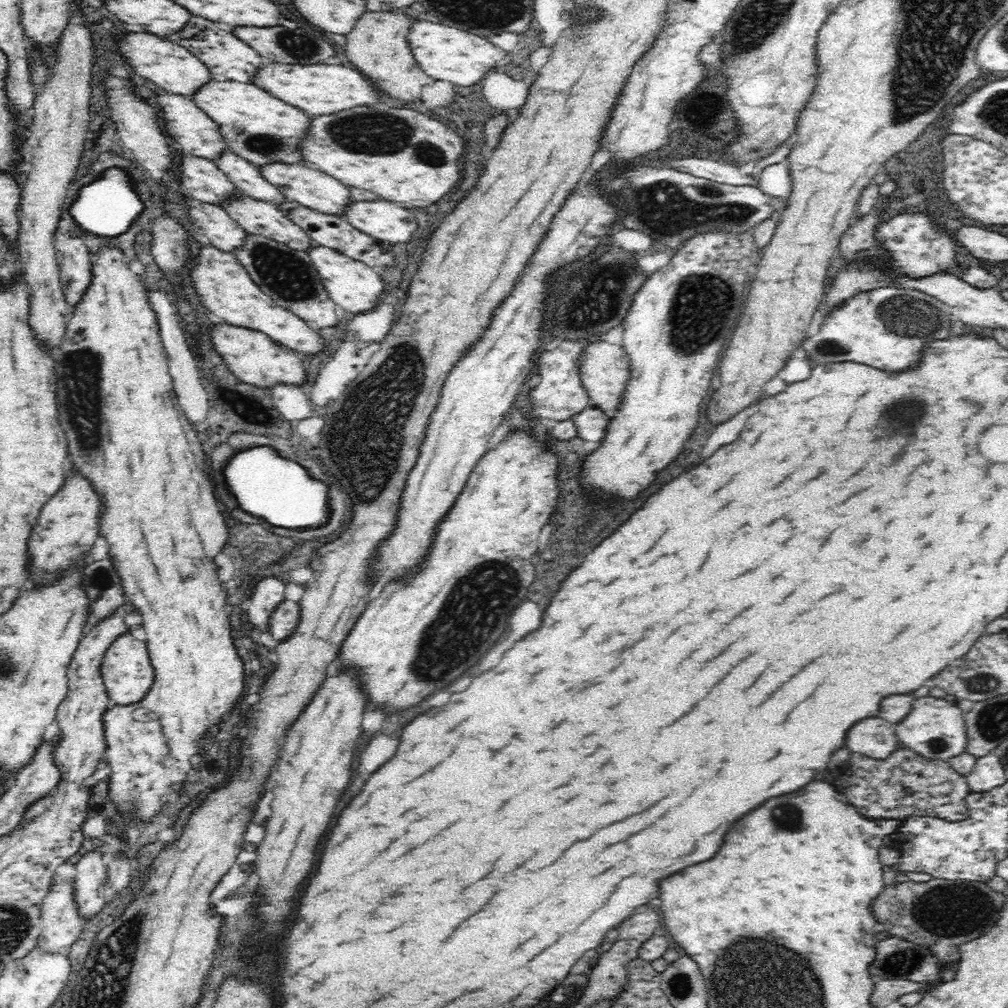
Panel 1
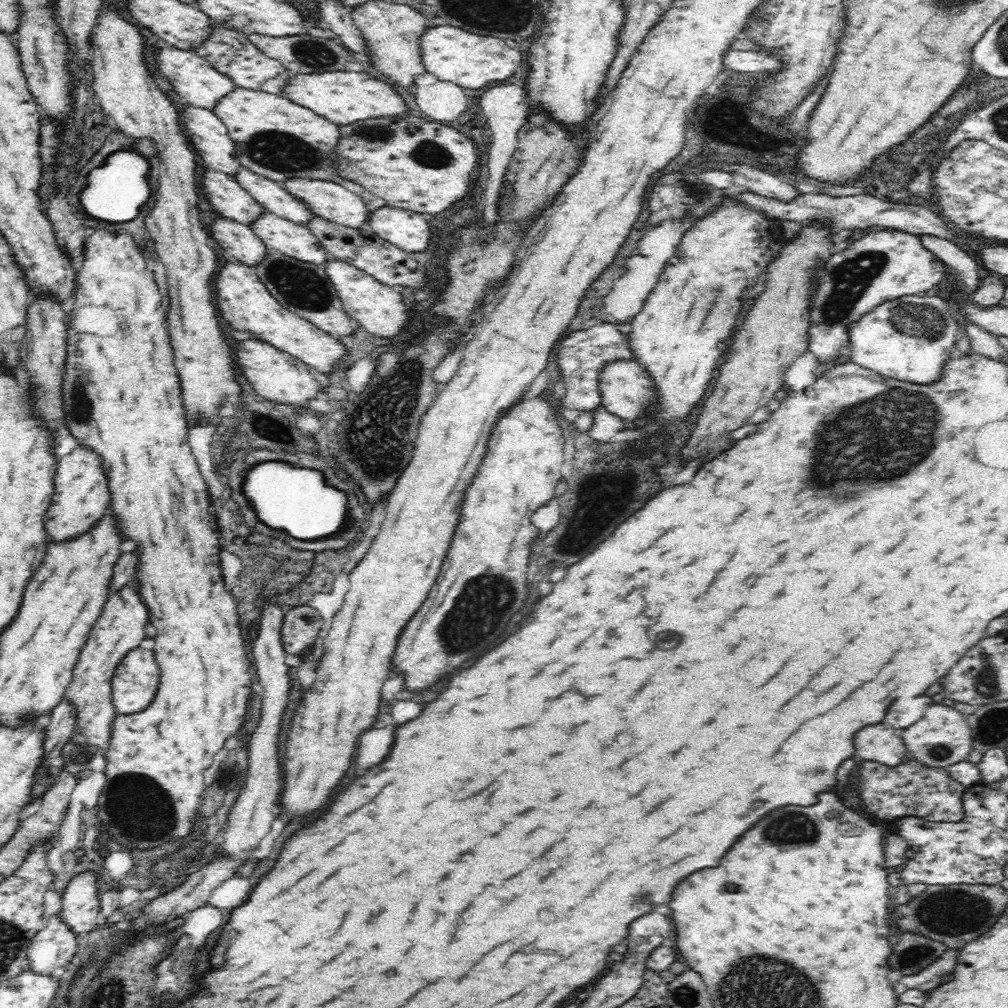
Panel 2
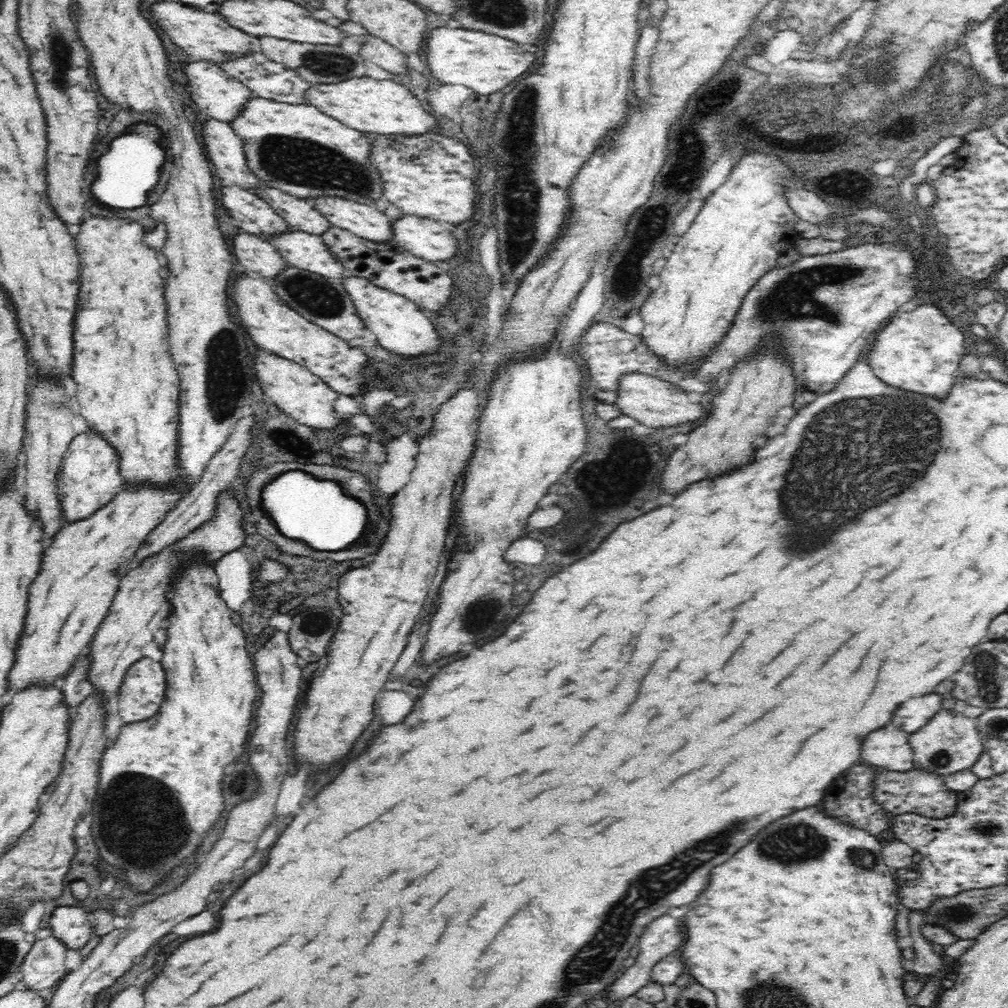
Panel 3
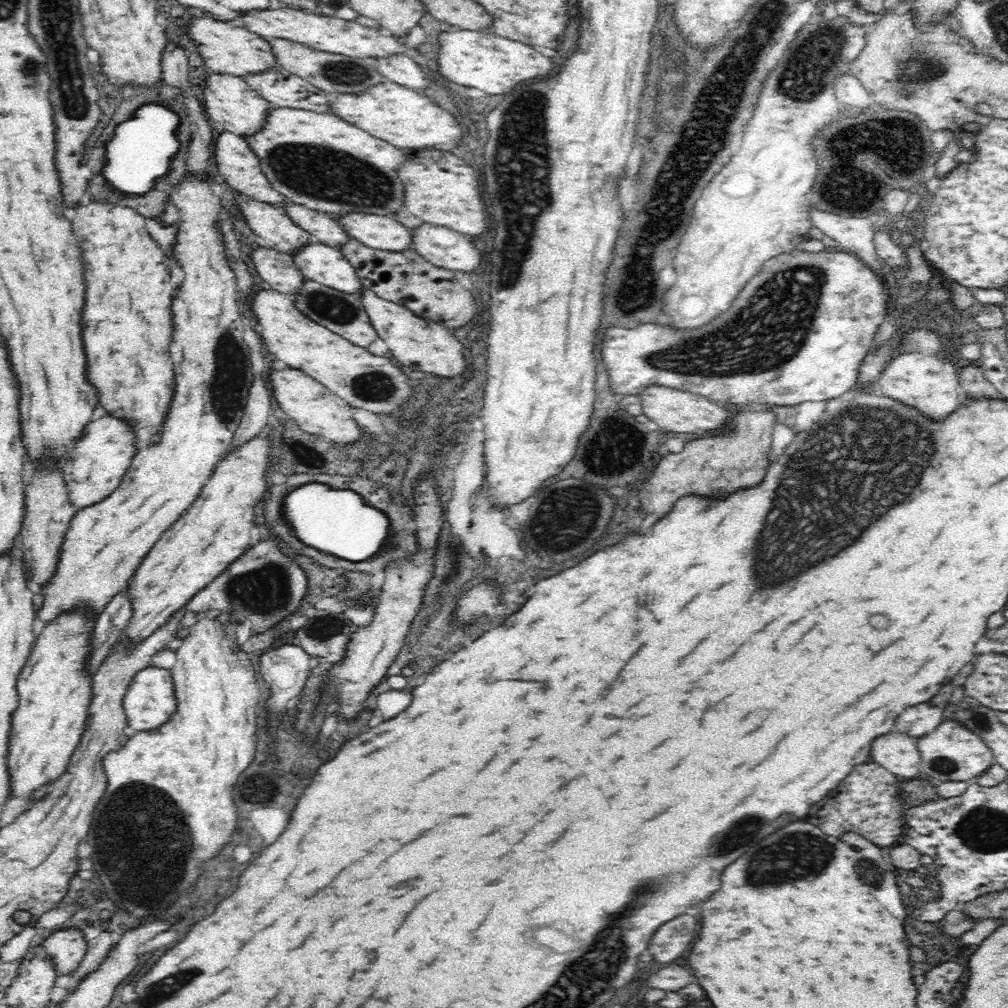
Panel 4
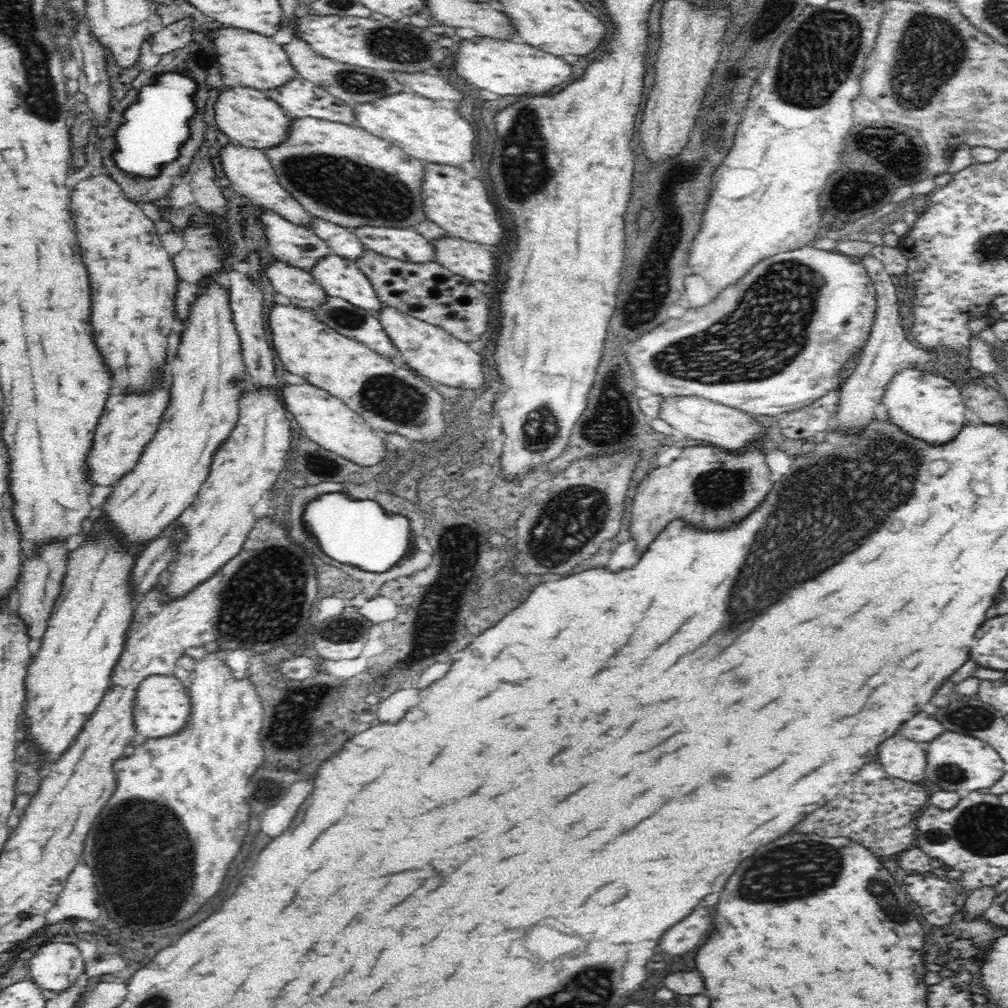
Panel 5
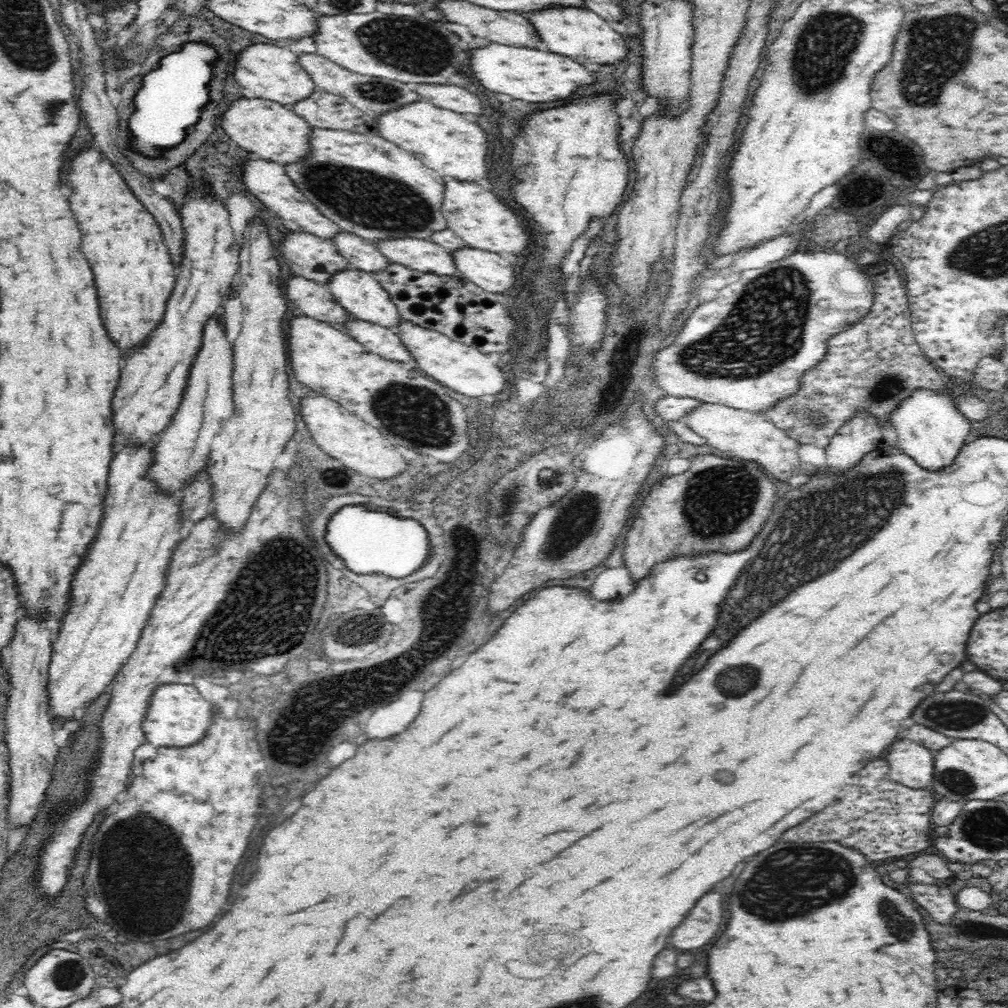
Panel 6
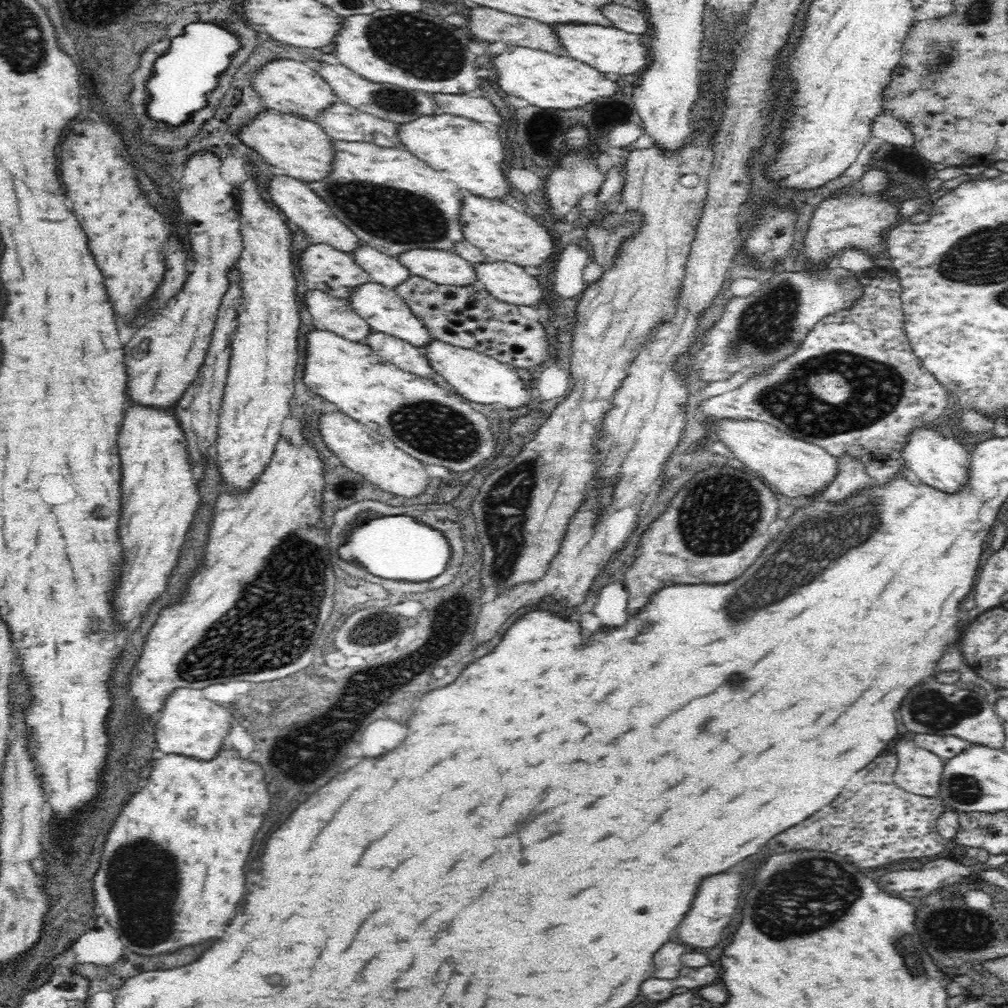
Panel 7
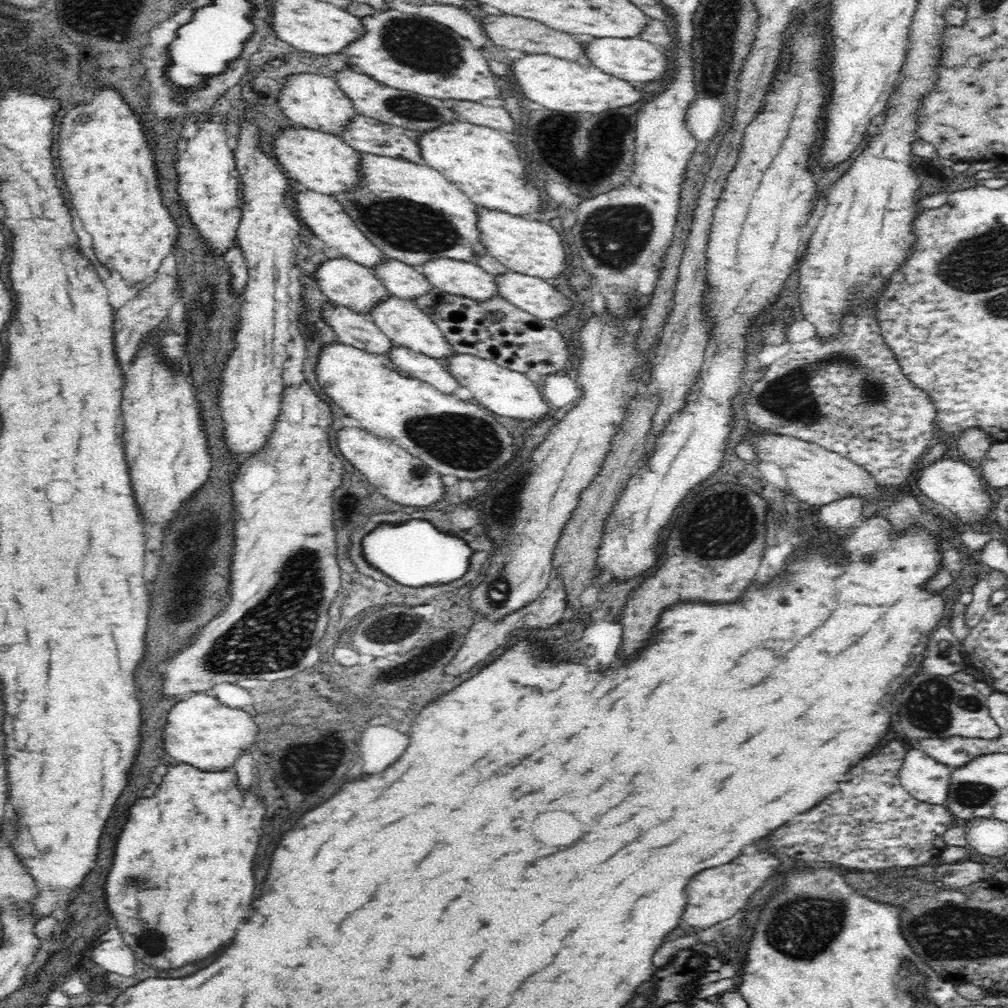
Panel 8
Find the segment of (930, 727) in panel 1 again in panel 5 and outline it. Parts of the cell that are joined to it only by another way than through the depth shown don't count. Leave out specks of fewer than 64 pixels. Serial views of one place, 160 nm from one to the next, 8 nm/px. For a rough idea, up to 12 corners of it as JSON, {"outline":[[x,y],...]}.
{"outline":[[947,730],[925,778],[965,798],[1007,774],[987,742]]}

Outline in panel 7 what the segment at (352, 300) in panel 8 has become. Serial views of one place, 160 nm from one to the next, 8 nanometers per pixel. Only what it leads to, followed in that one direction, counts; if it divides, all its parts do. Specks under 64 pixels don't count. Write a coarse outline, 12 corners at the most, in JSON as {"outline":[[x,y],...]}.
{"outline":[[309,245],[300,260],[308,290],[349,300],[372,277],[350,253]]}

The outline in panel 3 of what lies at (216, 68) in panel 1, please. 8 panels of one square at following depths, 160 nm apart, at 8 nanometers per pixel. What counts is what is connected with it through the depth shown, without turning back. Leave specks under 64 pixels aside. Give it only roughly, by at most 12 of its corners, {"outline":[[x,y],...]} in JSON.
{"outline":[[260,51],[220,68],[253,96],[310,105],[313,84]]}

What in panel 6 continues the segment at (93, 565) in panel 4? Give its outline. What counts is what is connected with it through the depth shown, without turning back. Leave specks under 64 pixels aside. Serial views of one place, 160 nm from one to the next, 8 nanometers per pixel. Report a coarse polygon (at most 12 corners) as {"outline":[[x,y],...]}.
{"outline":[[212,316],[183,400],[156,441],[166,491],[208,462],[233,411],[233,352]]}

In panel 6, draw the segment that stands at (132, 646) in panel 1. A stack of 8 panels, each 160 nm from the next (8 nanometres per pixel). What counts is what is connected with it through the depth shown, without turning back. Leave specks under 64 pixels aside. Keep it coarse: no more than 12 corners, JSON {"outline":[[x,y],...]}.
{"outline":[[188,684],[156,688],[147,742],[189,748],[208,735],[215,708]]}

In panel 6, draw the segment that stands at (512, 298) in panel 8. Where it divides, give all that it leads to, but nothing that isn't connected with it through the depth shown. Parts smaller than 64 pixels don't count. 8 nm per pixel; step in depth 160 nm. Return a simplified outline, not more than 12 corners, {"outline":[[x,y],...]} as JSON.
{"outline":[[478,248],[452,252],[460,276],[492,295],[518,286],[506,258]]}

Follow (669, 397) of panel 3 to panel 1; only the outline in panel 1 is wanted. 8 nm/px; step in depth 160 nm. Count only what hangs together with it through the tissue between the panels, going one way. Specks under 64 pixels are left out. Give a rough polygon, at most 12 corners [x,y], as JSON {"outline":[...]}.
{"outline":[[603,341],[584,350],[580,375],[592,406],[616,413],[630,357]]}

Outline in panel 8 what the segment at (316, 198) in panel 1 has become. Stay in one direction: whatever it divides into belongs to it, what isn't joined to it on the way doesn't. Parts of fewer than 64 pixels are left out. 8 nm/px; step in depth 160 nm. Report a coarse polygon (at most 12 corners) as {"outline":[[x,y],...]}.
{"outline":[[474,263],[418,267],[436,290],[478,302],[501,298],[496,277]]}

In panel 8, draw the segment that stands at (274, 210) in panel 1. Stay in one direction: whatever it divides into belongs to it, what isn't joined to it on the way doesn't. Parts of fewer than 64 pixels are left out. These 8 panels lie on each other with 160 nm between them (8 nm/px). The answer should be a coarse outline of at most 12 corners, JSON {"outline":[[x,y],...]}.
{"outline":[[390,296],[370,316],[396,348],[457,354],[412,301]]}

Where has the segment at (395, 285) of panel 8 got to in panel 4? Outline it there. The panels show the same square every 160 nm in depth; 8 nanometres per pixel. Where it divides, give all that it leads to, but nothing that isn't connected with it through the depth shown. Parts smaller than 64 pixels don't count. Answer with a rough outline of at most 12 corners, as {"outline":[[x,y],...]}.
{"outline":[[294,202],[284,206],[314,244],[344,246],[351,239],[338,220]]}

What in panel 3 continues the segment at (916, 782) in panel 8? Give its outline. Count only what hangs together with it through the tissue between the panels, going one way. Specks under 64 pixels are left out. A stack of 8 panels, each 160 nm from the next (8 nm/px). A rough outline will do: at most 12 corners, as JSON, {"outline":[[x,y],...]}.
{"outline":[[888,726],[864,742],[864,760],[891,772],[917,768],[910,736]]}

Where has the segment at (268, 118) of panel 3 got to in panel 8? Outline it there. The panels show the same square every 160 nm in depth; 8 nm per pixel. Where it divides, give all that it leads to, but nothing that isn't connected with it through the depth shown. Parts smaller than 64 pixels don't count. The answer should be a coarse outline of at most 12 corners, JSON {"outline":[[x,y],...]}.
{"outline":[[362,153],[334,196],[391,259],[478,262],[481,207],[426,164]]}

